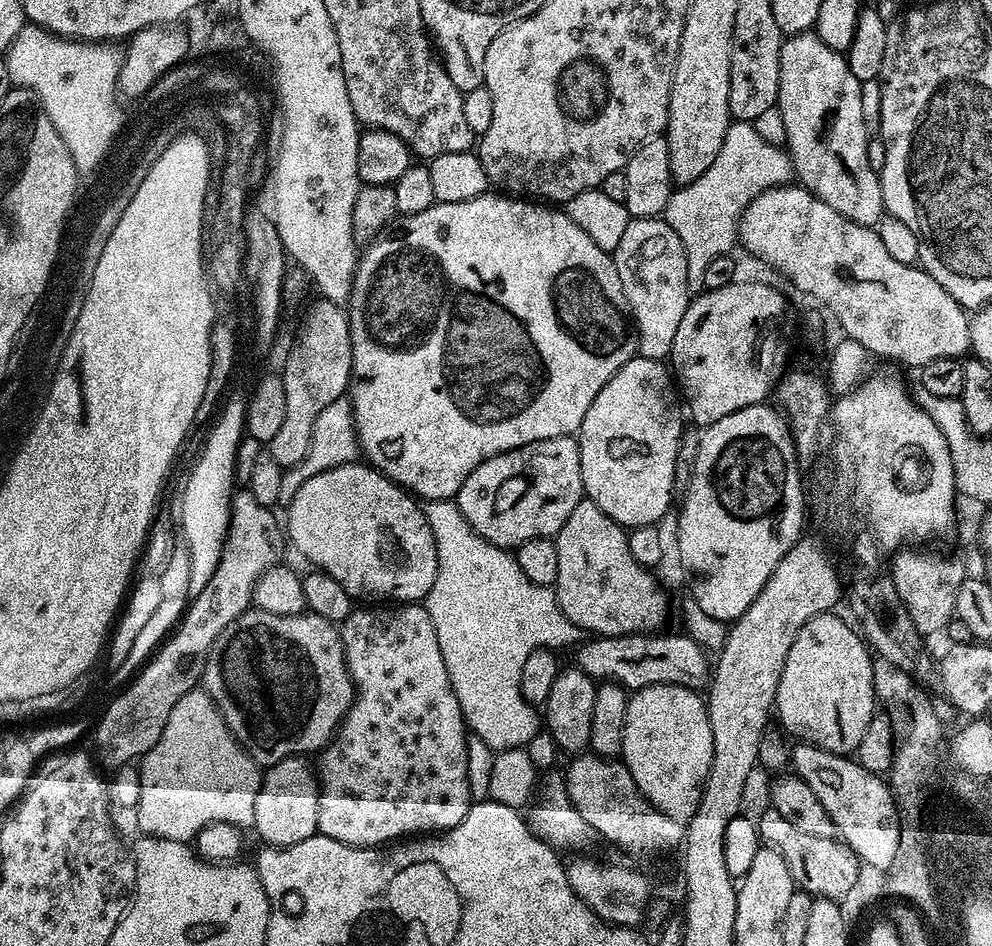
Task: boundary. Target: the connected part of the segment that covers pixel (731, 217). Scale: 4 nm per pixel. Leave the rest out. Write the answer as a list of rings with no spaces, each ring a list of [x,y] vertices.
[[[747,120],[729,123],[718,158],[714,158],[710,167],[694,178],[694,182],[679,185],[662,213],[662,219],[674,234],[678,234],[684,247],[689,293],[705,291],[706,266],[710,266],[714,258],[729,255],[733,251],[731,248],[737,247],[740,218],[746,206],[758,198],[758,194],[787,185],[793,176],[792,160],[787,151],[760,137],[755,123]]]

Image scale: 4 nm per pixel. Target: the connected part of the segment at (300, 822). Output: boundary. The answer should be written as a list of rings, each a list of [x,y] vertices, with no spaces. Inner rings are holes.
[[[303,755],[288,756],[284,760],[271,765],[263,773],[258,790],[258,799],[254,801],[254,832],[264,839],[265,845],[273,848],[289,848],[298,842],[306,842],[306,838],[317,835],[318,832],[318,806],[320,805],[320,785],[317,773],[307,764]]]

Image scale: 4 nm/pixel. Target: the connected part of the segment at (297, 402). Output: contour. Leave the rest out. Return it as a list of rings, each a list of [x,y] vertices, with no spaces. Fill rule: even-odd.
[[[323,298],[316,301],[304,312],[300,329],[292,340],[292,349],[284,360],[282,369],[286,386],[286,418],[278,434],[266,442],[266,451],[278,466],[285,470],[298,466],[310,450],[310,434],[314,434],[314,422],[318,414],[334,402],[334,398],[345,395],[352,383],[352,343],[348,313],[343,307]]]

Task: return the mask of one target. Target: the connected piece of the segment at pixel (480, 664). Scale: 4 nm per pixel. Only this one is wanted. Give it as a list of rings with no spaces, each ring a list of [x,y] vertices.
[[[455,499],[427,501],[423,505],[423,510],[426,514],[426,522],[430,522],[430,534],[434,534],[434,546],[438,558],[438,570],[434,578],[434,586],[430,586],[426,597],[426,607],[430,614],[430,622],[434,622],[434,634],[438,634],[438,647],[442,650],[442,662],[446,662],[446,674],[450,678],[450,686],[458,698],[458,706],[462,706],[464,722],[468,725],[469,733],[475,739],[477,736],[486,747],[492,748],[493,753],[505,752],[511,748],[524,748],[530,742],[530,738],[534,738],[537,732],[541,731],[542,720],[537,709],[528,704],[526,698],[522,698],[522,686],[520,685],[522,682],[522,666],[526,663],[526,658],[530,658],[530,654],[534,654],[534,650],[539,648],[561,650],[560,648],[570,647],[572,643],[575,645],[581,639],[579,636],[582,636],[582,629],[574,622],[570,622],[570,618],[566,618],[566,614],[552,588],[538,586],[538,582],[530,582],[530,578],[526,578],[526,574],[522,574],[522,566],[518,566],[515,555],[509,549],[499,548],[498,545],[486,542],[486,538],[479,536],[468,525],[466,518],[462,518],[460,507],[456,505]]]

